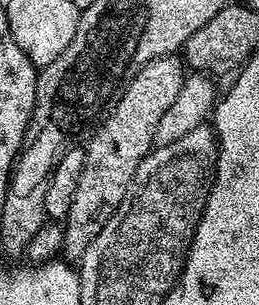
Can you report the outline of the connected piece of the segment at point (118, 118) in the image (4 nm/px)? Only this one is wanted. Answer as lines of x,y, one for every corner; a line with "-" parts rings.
164,55
143,65
127,85
123,97
119,97
119,105
115,105
101,126
92,132
88,140
90,143
85,147
83,177
79,177
79,189
75,189
69,216
63,220
63,255
66,260
80,260
87,245
99,237
99,229
103,229
103,225
119,209
135,177
135,169
139,169
143,157
155,146
155,129
163,113
171,109
179,89
183,89
186,74
186,64
173,55

